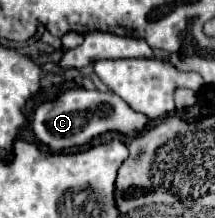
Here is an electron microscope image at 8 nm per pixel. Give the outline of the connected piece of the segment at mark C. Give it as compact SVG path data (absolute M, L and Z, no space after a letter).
M69 89L65 91L61 97L57 97L55 101L47 101L43 105L37 107L35 115L33 115L33 133L37 135L37 139L45 145L49 145L53 151L63 151L75 145L83 145L89 139L107 133L107 131L115 131L127 137L133 135L141 135L145 131L149 123L149 117L143 117L143 113L135 113L135 109L131 109L119 95L115 95L113 91L99 91L99 89Z

